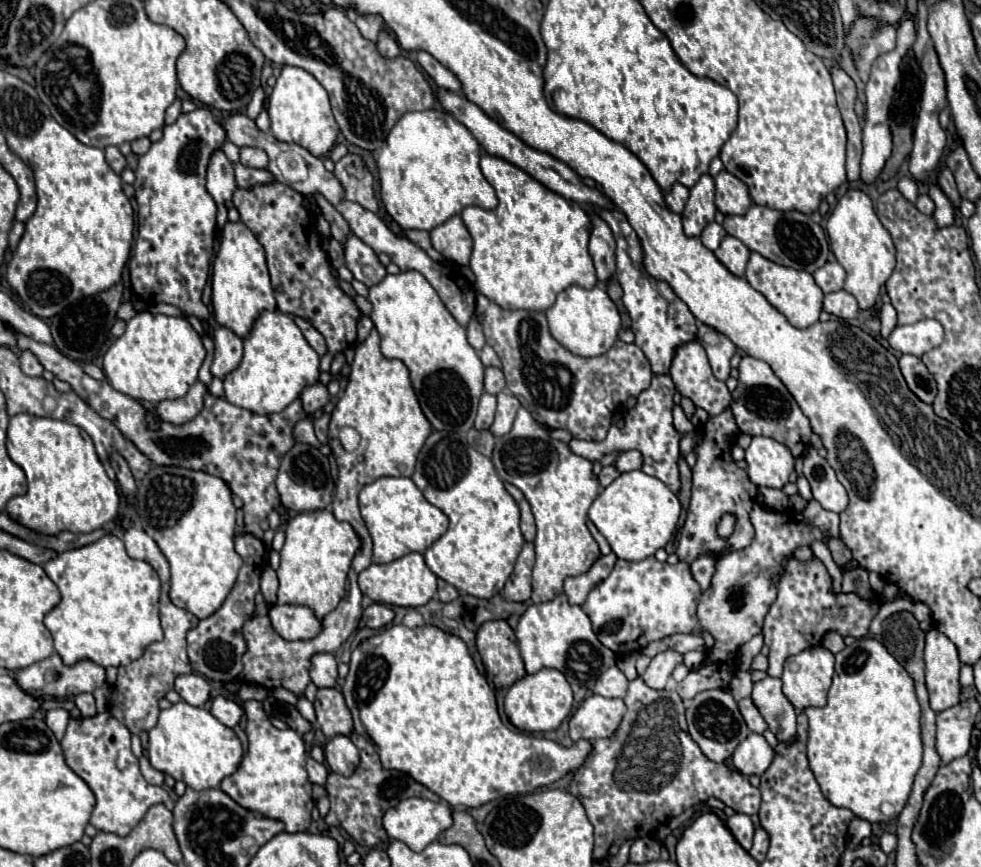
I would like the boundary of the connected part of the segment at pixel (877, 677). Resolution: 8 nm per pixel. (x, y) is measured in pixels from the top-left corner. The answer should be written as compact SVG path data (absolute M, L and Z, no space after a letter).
M857 638L853 644L845 646L835 654L835 676L829 688L827 704L823 708L807 708L809 718L809 742L807 758L815 774L821 792L833 806L849 808L855 816L867 822L887 822L889 818L881 812L881 804L889 802L895 814L903 810L911 794L913 776L921 766L923 744L921 744L921 708L915 696L913 678L907 670L885 650L875 638Z

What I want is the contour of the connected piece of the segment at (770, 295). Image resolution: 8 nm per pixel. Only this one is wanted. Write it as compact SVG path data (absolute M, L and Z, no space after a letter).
M751 252L749 264L747 264L747 274L745 274L747 282L761 292L767 302L777 308L795 328L807 328L811 324L815 324L819 320L821 308L823 308L823 292L821 288L815 284L813 276L809 272L801 272L801 270L793 270L793 268L785 268L779 266L767 258L763 258L757 252Z

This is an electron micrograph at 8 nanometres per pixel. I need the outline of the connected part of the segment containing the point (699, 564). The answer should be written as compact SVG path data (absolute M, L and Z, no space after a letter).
M701 554L701 558L695 558L691 562L691 574L699 582L701 590L707 590L711 586L711 576L713 576L717 560L719 558L715 554Z

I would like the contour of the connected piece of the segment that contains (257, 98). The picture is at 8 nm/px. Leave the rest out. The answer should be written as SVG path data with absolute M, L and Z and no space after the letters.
M257 88L255 94L253 94L253 98L251 98L251 102L249 102L249 106L247 106L247 116L249 118L257 118L259 116L259 112L263 108L263 98L265 98L263 88Z

